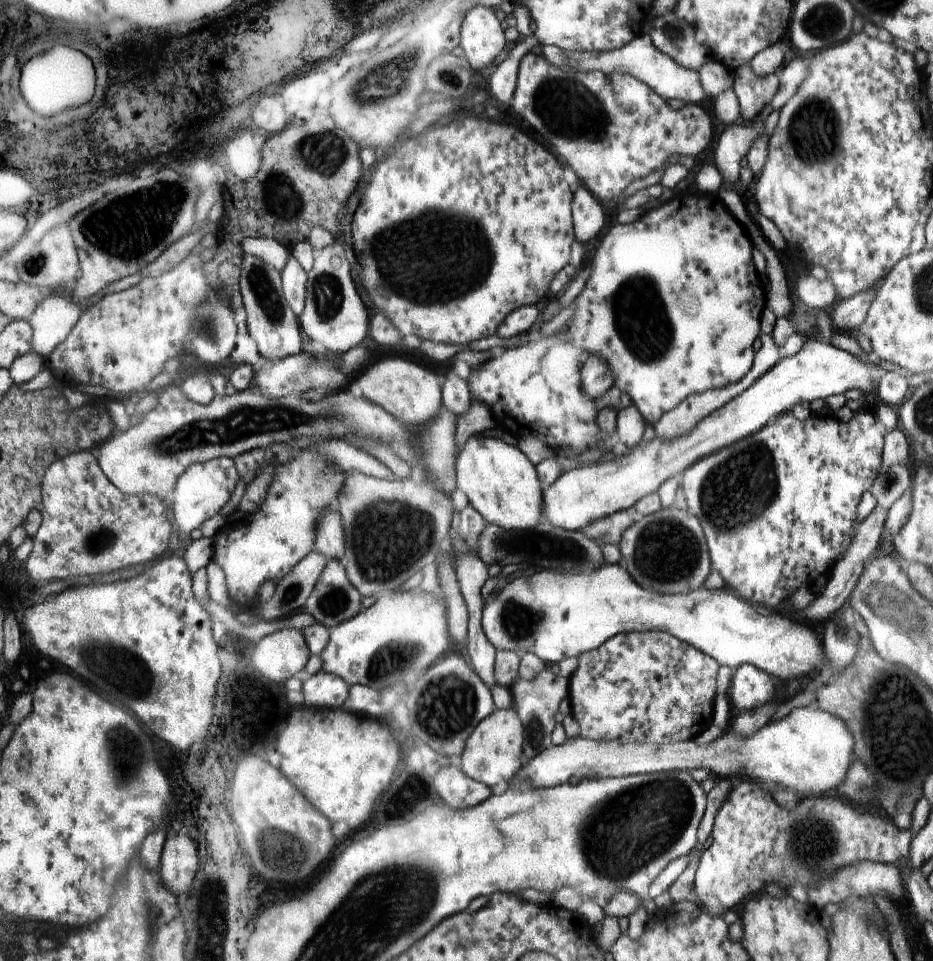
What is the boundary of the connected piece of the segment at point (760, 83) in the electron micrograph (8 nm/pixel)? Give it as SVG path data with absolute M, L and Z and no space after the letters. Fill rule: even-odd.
M742 64L738 68L732 90L740 102L741 120L744 124L751 123L762 112L762 108L770 106L779 86L779 78L775 74L760 78L754 74L750 64Z

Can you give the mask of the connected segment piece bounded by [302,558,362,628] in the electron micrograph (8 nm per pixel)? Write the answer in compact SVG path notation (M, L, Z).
M326 560L326 568L320 575L303 612L326 628L338 626L354 618L362 608L358 590L348 582L346 569L340 560Z

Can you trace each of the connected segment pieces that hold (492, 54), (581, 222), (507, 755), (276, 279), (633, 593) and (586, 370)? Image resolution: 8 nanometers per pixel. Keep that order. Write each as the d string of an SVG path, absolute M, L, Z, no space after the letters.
M476 6L468 12L468 20L464 20L464 36L460 36L460 48L471 70L476 72L481 71L482 68L490 66L494 63L495 58L508 48L509 43L504 36L502 30L502 14L496 16L496 10L490 10L486 6Z
M578 187L576 198L572 200L572 212L575 216L576 240L584 244L597 236L604 228L605 217L600 203L586 187Z
M514 707L496 709L494 714L487 716L484 720L480 720L474 734L467 740L465 751L456 759L464 774L490 788L496 786L496 784L500 784L500 782L511 783L523 768L522 729L525 730L524 724L520 718L518 720L518 713Z
M244 254L243 257L240 288L244 310L247 314L244 330L256 340L259 355L268 360L300 356L302 334L300 334L298 320L294 320L296 316L284 298L280 270L272 268L272 264L268 264L266 260L260 260L260 256Z
M608 562L590 574L581 572L570 575L557 570L542 569L530 576L514 579L504 585L495 600L484 606L481 625L486 638L496 650L519 654L534 653L549 667L564 658L584 655L622 632L647 630L668 632L678 640L699 648L700 652L705 652L706 656L711 656L724 666L734 668L743 664L753 664L756 668L771 673L774 678L786 680L783 684L801 676L813 678L832 661L824 651L823 642L809 626L798 622L792 624L790 620L780 616L760 616L748 602L738 598L737 594L728 592L727 588L710 591L702 586L683 595L650 592L639 586L622 564L611 565Z
M590 354L585 358L583 368L583 386L588 396L598 398L606 394L615 384L615 377L612 376L611 365L604 360L600 354Z

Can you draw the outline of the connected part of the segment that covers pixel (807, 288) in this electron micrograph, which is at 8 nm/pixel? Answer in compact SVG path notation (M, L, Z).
M812 275L798 282L796 292L798 292L798 298L810 308L825 309L832 306L834 301L839 301L830 280L818 280Z

